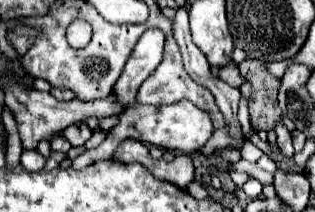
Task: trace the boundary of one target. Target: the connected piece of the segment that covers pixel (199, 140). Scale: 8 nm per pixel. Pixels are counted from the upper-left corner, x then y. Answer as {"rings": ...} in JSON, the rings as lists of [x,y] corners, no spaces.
{"rings":[[[180,100],[176,104],[168,104],[168,106],[148,106],[148,104],[138,104],[138,106],[128,106],[124,114],[120,114],[120,124],[114,126],[108,132],[108,138],[92,150],[86,150],[84,154],[80,154],[78,158],[72,160],[72,166],[76,170],[82,170],[98,160],[108,160],[112,158],[114,150],[118,148],[118,144],[126,138],[132,140],[140,140],[140,142],[148,142],[154,146],[160,146],[164,150],[170,152],[180,152],[180,154],[194,154],[198,152],[214,134],[214,124],[210,120],[208,112],[198,110],[198,106],[194,106],[190,100]]]}

